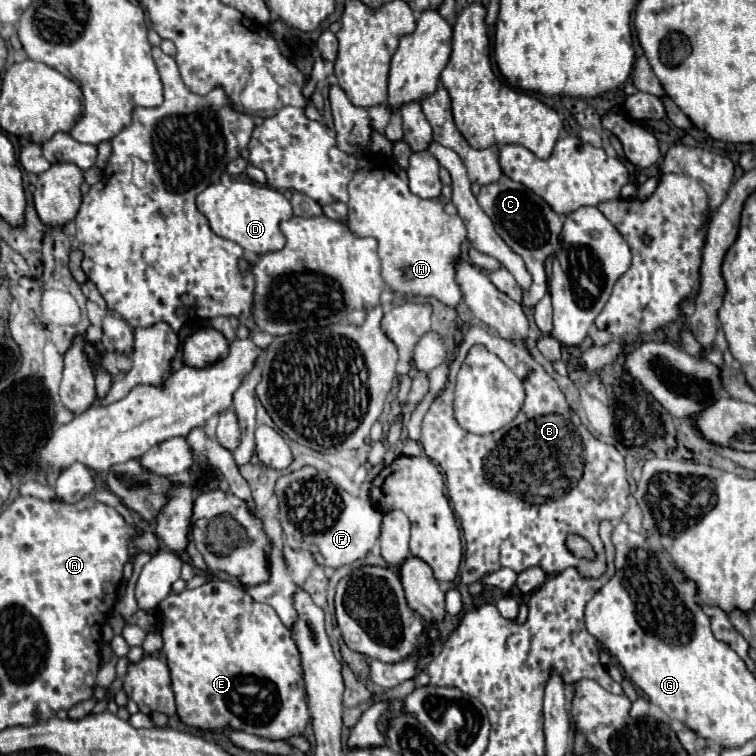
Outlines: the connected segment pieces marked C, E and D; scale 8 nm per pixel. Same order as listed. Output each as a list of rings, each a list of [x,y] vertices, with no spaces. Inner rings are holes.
[[[500,176],[500,180],[484,186],[478,194],[478,204],[480,208],[492,218],[496,232],[500,234],[500,238],[516,252],[522,256],[526,270],[532,274],[532,286],[528,290],[528,294],[524,296],[524,306],[534,308],[540,298],[546,294],[546,258],[558,250],[558,236],[562,232],[562,216],[554,214],[552,208],[540,198],[536,196],[532,190],[528,190],[526,186],[512,182],[508,176]]]
[[[210,580],[194,590],[186,588],[180,594],[170,592],[156,612],[180,722],[216,734],[232,728],[268,740],[286,740],[304,732],[308,724],[308,706],[304,688],[300,688],[304,684],[300,654],[292,642],[290,630],[280,622],[272,606],[248,598],[240,586],[232,586],[224,580]]]
[[[234,180],[230,186],[212,184],[202,194],[198,194],[196,206],[208,218],[214,234],[240,244],[246,252],[266,254],[282,250],[286,244],[286,238],[280,232],[278,224],[282,220],[292,218],[292,206],[284,198],[284,194],[280,194],[270,186],[260,186],[242,180]]]

